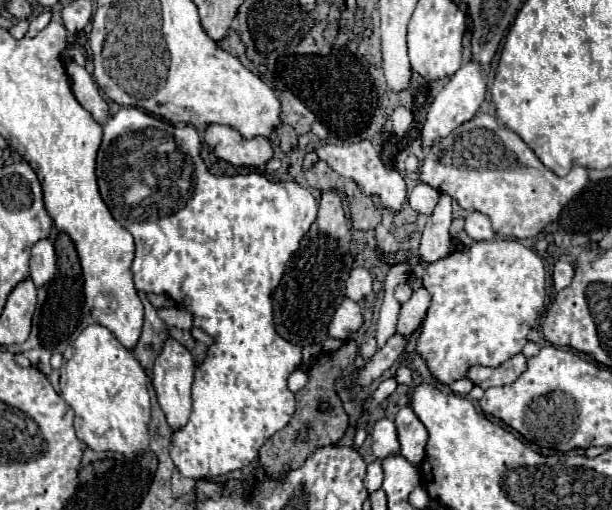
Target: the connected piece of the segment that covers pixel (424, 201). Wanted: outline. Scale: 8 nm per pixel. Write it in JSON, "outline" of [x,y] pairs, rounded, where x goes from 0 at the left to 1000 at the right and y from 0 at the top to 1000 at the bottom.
{"outline":[[[685,357],[672,376],[668,376],[668,400],[675,412],[688,416],[688,420],[704,420],[711,400],[714,400],[717,376],[711,369],[704,369],[701,361]]]}

